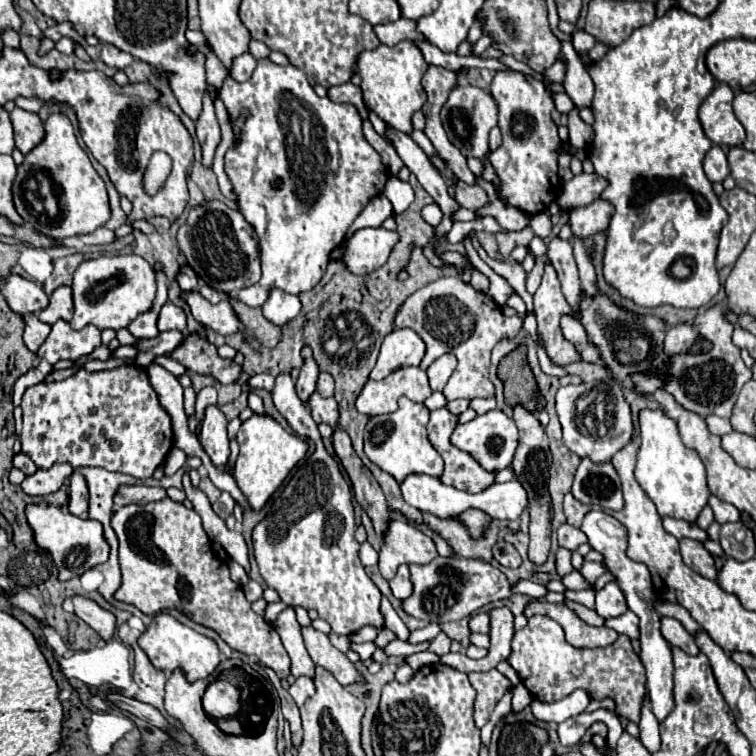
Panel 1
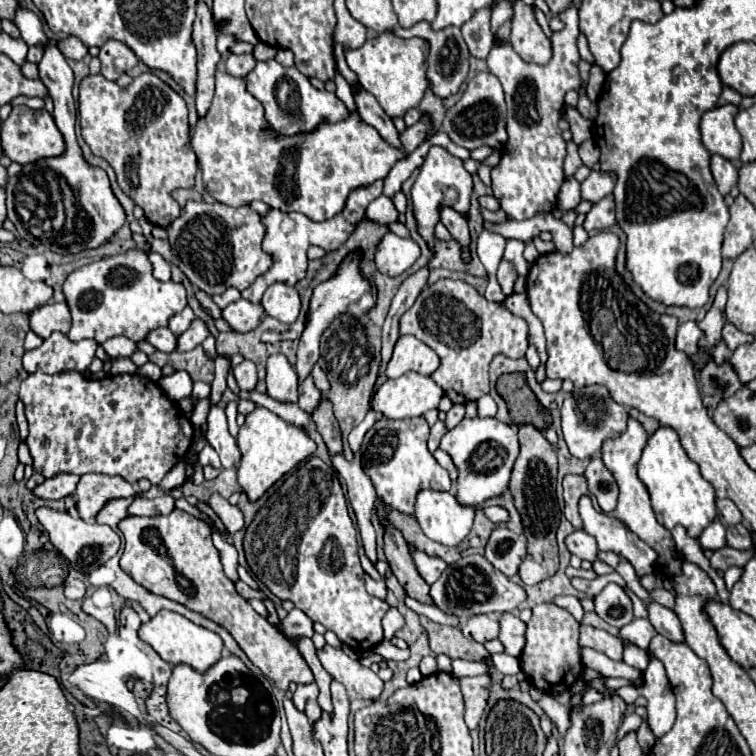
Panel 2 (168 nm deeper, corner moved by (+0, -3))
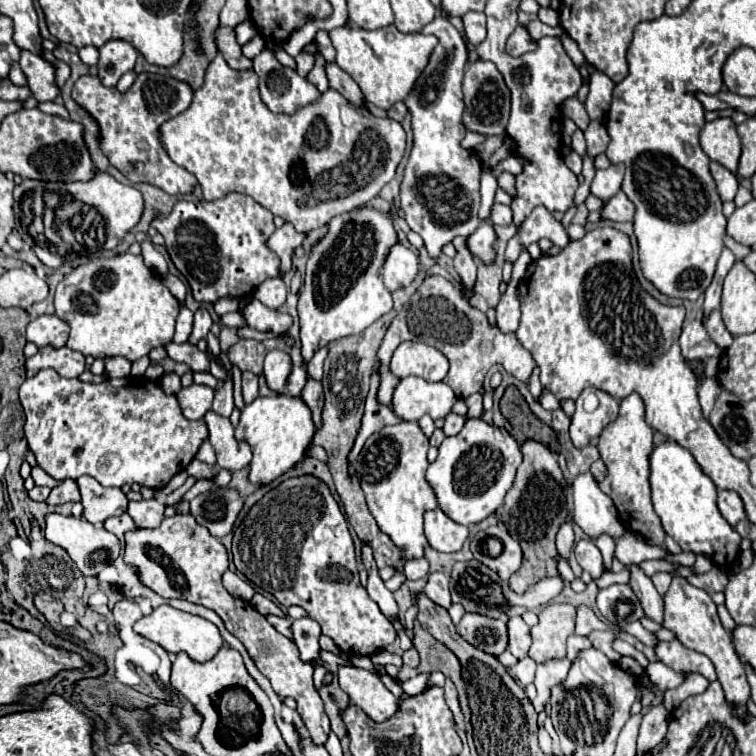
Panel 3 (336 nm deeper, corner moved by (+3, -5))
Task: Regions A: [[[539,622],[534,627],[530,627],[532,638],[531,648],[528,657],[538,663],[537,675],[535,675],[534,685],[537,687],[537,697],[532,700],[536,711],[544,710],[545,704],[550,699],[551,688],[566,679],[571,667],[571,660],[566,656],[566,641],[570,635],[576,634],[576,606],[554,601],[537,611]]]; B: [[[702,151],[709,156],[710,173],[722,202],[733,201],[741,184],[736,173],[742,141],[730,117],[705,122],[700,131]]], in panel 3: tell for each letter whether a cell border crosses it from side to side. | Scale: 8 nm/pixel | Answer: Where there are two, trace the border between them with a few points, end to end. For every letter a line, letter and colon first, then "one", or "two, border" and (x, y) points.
A: two, border (566, 656), (550, 658), (538, 664)
B: two, border (710, 162), (715, 160), (735, 174)

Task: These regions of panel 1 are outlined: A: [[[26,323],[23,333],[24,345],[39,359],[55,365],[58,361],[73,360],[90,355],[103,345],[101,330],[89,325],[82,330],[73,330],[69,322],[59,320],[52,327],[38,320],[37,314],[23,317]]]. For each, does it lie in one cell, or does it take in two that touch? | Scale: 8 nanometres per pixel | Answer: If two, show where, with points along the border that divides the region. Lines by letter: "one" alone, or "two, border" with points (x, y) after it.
A: two, border (51, 327), (43, 340), (35, 353)

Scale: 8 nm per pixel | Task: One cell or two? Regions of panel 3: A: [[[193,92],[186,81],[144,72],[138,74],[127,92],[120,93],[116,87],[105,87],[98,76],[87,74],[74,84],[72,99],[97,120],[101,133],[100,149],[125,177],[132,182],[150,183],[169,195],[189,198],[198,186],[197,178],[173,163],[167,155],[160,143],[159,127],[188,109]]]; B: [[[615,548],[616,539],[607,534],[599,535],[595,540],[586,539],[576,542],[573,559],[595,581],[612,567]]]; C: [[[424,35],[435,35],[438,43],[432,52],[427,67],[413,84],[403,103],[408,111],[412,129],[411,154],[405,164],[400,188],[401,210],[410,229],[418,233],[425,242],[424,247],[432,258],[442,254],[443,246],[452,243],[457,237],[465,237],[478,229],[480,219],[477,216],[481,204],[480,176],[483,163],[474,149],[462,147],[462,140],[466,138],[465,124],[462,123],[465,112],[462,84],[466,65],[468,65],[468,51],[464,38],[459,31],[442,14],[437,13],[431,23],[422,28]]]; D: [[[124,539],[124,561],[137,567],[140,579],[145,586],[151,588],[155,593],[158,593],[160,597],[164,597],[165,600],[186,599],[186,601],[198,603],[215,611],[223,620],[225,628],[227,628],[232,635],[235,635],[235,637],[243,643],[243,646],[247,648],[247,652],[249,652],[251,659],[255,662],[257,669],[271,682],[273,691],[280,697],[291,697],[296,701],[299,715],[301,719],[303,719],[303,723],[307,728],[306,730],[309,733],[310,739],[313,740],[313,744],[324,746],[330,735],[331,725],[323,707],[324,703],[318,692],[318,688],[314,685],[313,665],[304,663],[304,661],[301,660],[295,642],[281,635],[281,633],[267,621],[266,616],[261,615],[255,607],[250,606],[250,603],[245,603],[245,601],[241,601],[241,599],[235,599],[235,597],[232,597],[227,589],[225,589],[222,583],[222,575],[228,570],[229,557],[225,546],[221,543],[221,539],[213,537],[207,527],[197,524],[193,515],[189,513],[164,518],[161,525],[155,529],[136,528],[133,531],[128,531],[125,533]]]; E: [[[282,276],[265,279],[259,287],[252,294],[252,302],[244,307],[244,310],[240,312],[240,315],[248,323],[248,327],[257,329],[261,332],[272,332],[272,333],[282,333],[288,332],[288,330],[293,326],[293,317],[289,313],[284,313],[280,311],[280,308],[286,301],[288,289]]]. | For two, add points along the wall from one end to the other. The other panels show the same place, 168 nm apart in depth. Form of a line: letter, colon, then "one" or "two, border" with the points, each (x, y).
A: one
B: two, border (594, 540), (603, 563), (609, 568)
C: one
D: one
E: two, border (253, 298), (257, 298), (267, 306), (279, 310)

